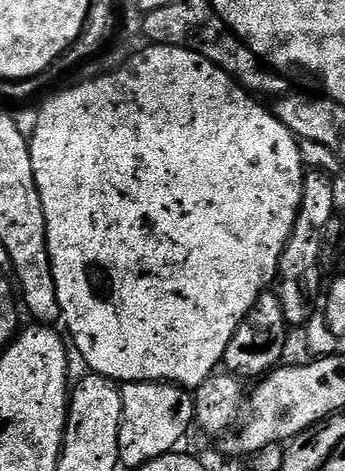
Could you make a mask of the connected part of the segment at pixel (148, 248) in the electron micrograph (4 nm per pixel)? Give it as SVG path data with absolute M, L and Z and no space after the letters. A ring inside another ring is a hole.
M149 45L149 46L146 46L146 48L147 48L147 49L146 49L146 51L141 51L141 52L139 52L139 53L138 53L138 55L137 55L137 56L135 56L135 57L134 57L134 59L133 59L133 60L131 60L131 61L130 61L130 63L129 63L129 64L127 64L127 65L126 65L126 67L121 67L121 68L119 68L119 69L118 69L118 71L117 71L117 72L115 72L115 73L114 73L114 75L101 75L101 76L99 76L99 77L98 77L98 79L89 79L89 80L87 80L87 81L86 81L86 83L77 83L77 84L75 84L75 85L74 85L74 87L69 87L69 88L67 88L67 89L66 89L66 91L61 91L61 92L59 92L59 93L58 93L58 95L57 95L57 96L55 96L55 97L54 97L54 99L49 99L49 100L47 100L47 101L46 101L46 103L45 103L45 104L43 104L43 105L42 105L42 107L41 107L41 112L39 112L39 113L38 113L38 115L37 115L37 120L35 120L35 121L34 121L34 123L33 123L33 135L32 135L32 131L31 131L31 138L30 138L30 139L29 139L29 152L30 152L30 153L31 153L31 169L32 169L32 170L33 170L33 172L34 172L34 173L35 173L35 185L36 185L36 186L37 186L37 188L38 188L38 189L39 189L39 197L40 197L40 198L41 198L41 204L42 204L42 205L43 205L43 217L44 217L44 218L45 218L45 236L46 236L46 237L47 237L47 249L48 249L48 250L49 250L49 264L50 264L50 265L51 265L51 273L52 273L52 274L53 274L53 280L54 280L54 281L55 281L55 289L56 289L56 290L57 290L57 296L58 296L58 297L59 297L59 305L60 305L60 306L61 306L61 319L62 319L62 320L63 320L63 324L64 324L64 323L65 323L65 327L66 327L66 329L67 329L67 330L69 330L69 335L70 335L70 336L69 336L69 335L68 335L68 338L69 338L69 339L70 339L70 340L71 340L71 343L72 343L72 339L71 339L71 338L73 338L73 343L74 343L74 345L75 345L75 346L77 346L77 351L78 351L78 353L79 353L79 354L81 354L81 359L82 359L82 361L83 361L83 362L85 362L85 363L86 363L86 365L87 365L87 366L89 366L89 367L86 367L86 368L88 368L88 370L89 370L89 371L90 371L90 372L92 372L92 374L95 374L95 375L102 375L102 376L103 376L103 377L107 377L107 378L108 378L108 379L110 379L110 380L111 380L111 381L116 381L116 382L117 382L117 383L118 383L118 384L121 384L121 385L124 385L124 384L127 384L127 383L171 383L171 384L174 384L174 385L176 385L176 386L178 386L178 387L180 387L180 388L182 388L182 389L196 389L196 388L199 388L199 387L202 387L202 386L203 386L203 384L204 384L204 383L205 383L205 382L206 382L206 381L208 381L208 380L209 380L209 379L210 379L210 377L211 377L211 376L212 376L212 375L213 375L213 374L214 374L214 373L215 373L215 372L216 372L216 371L217 371L217 370L218 370L218 368L220 368L220 367L221 367L221 366L222 366L222 363L223 363L223 360L224 360L224 358L225 358L225 350L226 350L226 349L227 349L227 345L231 345L231 337L235 337L235 333L236 333L236 332L237 332L237 330L238 330L238 329L239 329L239 325L240 325L240 324L241 324L241 322L242 322L242 321L243 321L243 317L247 317L247 313L248 313L248 312L249 312L249 311L250 311L250 310L251 310L251 308L253 308L253 306L254 306L254 305L255 305L255 301L256 301L256 300L257 300L257 299L258 299L258 297L259 297L259 296L260 296L260 295L264 295L264 294L266 294L266 291L267 291L267 288L268 288L268 287L265 287L265 286L267 286L267 285L268 285L268 283L269 283L269 286L270 286L270 284L272 284L272 283L273 283L273 282L274 282L274 280L276 280L276 278L277 278L277 266L278 266L278 265L279 265L279 261L280 261L280 260L281 260L281 254L282 254L282 253L283 253L283 249L284 249L284 248L285 248L285 246L286 246L286 245L287 245L287 241L288 241L288 240L289 240L289 238L290 238L290 237L291 237L291 229L292 229L292 228L293 228L293 226L294 226L294 225L295 225L295 217L296 217L296 216L297 216L297 214L298 214L298 213L299 213L299 209L300 209L300 208L301 208L301 202L302 202L302 201L303 201L303 181L304 181L304 180L305 180L305 177L306 177L306 174L307 174L307 168L306 168L306 166L305 166L305 163L304 163L304 162L303 162L303 160L301 160L301 143L300 143L300 142L299 142L299 140L298 140L298 138L297 138L297 136L295 136L295 135L293 135L293 134L292 134L292 133L290 133L290 132L289 132L289 131L288 131L288 129L287 129L287 128L285 128L285 126L284 126L284 125L282 125L282 123L281 123L281 122L279 122L279 120L278 120L278 119L277 119L277 116L276 116L276 115L274 115L274 114L273 114L273 112L272 112L272 110L270 110L270 108L269 108L269 107L268 107L268 106L266 106L266 104L265 104L265 103L264 103L264 102L261 102L261 101L258 101L258 100L257 100L257 99L256 99L256 98L254 98L254 96L252 96L252 95L250 95L250 94L249 94L249 92L248 92L248 91L246 91L246 90L245 90L245 88L243 88L243 87L240 87L240 86L239 86L239 85L238 85L238 84L237 84L237 83L236 83L236 81L234 81L234 80L233 80L233 79L232 79L232 78L231 78L231 77L230 77L230 75L229 75L229 74L228 74L228 73L227 73L227 72L226 72L226 71L224 71L224 70L223 70L223 69L219 69L219 68L218 68L218 67L216 67L216 66L215 66L215 65L214 65L214 64L213 64L213 62L211 62L211 60L210 60L210 59L204 59L204 58L203 58L203 56L201 56L201 55L200 55L200 54L199 54L199 53L195 53L195 52L194 52L194 51L192 51L192 50L191 50L191 49L187 49L187 48L186 48L186 47L158 47L158 46L156 46L156 45ZM101 271L102 271L102 273L103 273L103 274L105 274L105 275L106 275L106 277L107 277L107 278L109 278L109 279L101 279Z

